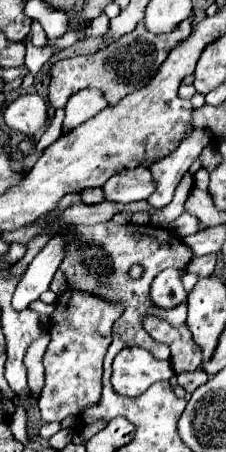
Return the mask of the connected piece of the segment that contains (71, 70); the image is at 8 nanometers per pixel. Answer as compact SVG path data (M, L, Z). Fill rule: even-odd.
M192 18L184 20L178 26L176 34L166 34L166 36L148 34L148 30L144 30L144 24L140 22L130 34L124 34L122 38L118 38L116 42L108 44L102 50L96 50L94 54L74 56L74 58L56 62L52 66L52 82L50 82L50 96L48 96L50 106L54 110L64 108L68 98L84 88L100 90L102 96L106 98L108 106L118 104L124 96L144 88L150 82L150 78L158 72L158 68L168 58L172 48L176 48L182 40L186 40L190 36L190 32L192 32L190 22L192 22Z

